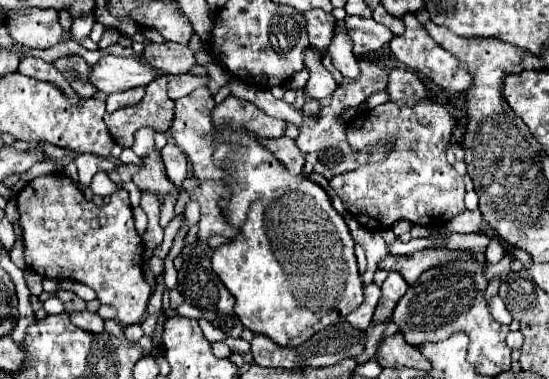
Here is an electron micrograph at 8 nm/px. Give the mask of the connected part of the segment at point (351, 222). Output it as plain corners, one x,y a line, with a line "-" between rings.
344,213
344,221
346,221
346,225
348,225
348,229
350,229
352,237
354,237
354,241
358,245
362,245
364,251
366,251
368,269
366,269
366,273
362,277
364,277
364,283
368,283
368,281
372,281
372,277
374,277
376,269
378,269
378,261
388,255
386,243
384,243
384,239
382,239
382,235
378,231
364,229
350,213

